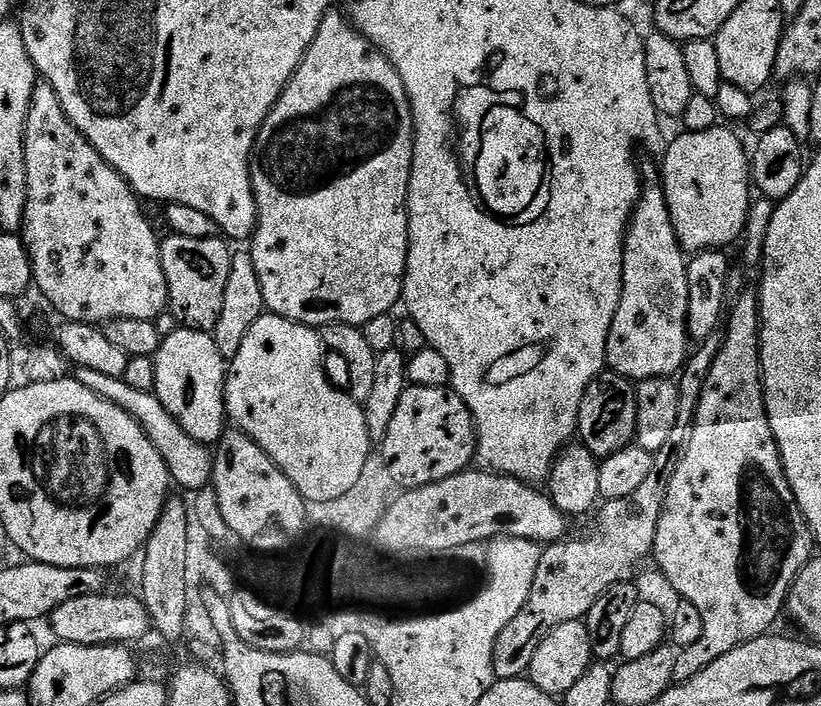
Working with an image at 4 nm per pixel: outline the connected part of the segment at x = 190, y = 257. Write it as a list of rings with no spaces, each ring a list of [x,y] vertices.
[[[165,235],[160,240],[160,265],[168,287],[168,308],[174,314],[177,325],[212,334],[219,319],[222,318],[223,302],[225,301],[226,282],[229,281],[233,249],[227,239],[214,238],[182,238],[181,236]]]

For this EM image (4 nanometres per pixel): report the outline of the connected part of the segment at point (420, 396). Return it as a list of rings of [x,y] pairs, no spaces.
[[[409,386],[398,402],[398,410],[394,410],[394,418],[390,418],[390,430],[386,430],[382,451],[382,459],[401,489],[430,486],[465,471],[471,465],[468,463],[476,460],[476,424],[466,402],[462,402],[451,387]]]

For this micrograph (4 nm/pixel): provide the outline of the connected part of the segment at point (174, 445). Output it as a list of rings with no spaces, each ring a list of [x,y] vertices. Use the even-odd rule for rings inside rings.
[[[83,364],[77,365],[72,372],[73,379],[80,385],[86,386],[88,390],[102,397],[103,400],[114,402],[122,410],[126,410],[142,426],[144,432],[154,442],[156,449],[164,456],[168,472],[172,476],[173,483],[190,492],[197,492],[207,487],[212,479],[213,453],[204,444],[200,444],[196,439],[190,438],[188,434],[173,418],[169,411],[162,406],[161,400],[152,392],[137,390],[134,386],[129,386],[123,377],[112,378],[108,374],[101,374],[98,370],[92,370]]]

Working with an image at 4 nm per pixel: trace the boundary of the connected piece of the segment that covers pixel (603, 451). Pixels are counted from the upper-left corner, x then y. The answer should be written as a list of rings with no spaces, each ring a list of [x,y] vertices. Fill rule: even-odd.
[[[605,370],[586,386],[586,394],[580,407],[578,440],[598,458],[614,454],[627,448],[636,439],[636,422],[638,408],[636,406],[636,390],[633,381],[617,372]]]

